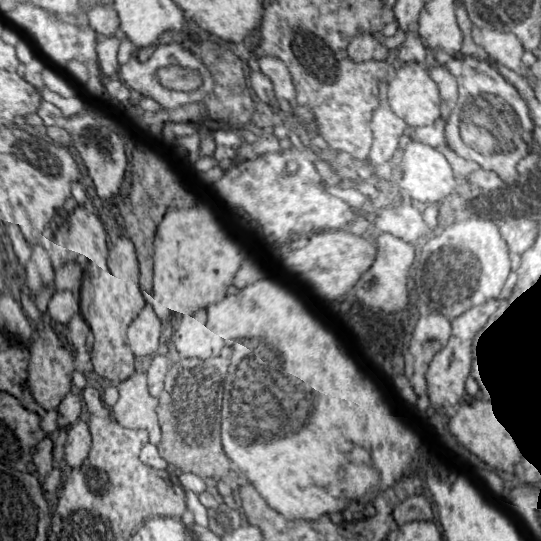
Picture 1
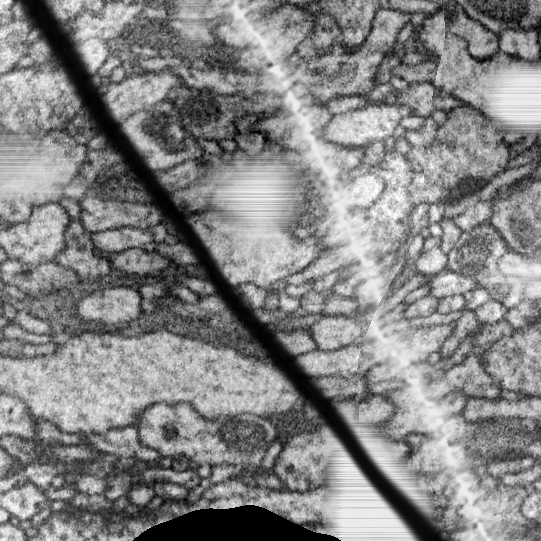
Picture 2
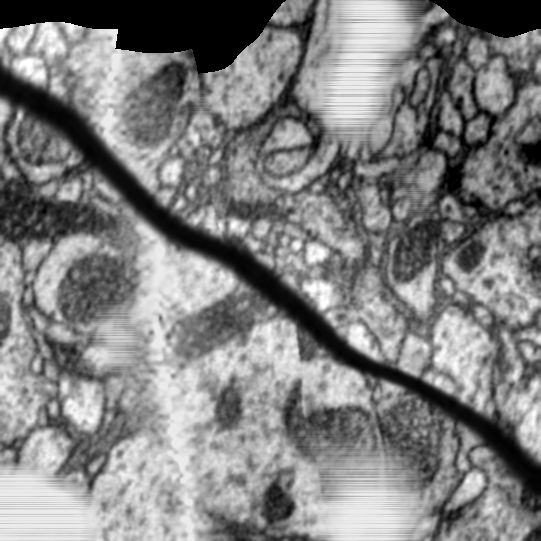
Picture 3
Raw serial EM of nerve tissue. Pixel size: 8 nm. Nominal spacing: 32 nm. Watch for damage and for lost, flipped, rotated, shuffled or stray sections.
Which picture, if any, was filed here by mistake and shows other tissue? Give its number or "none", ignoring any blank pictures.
2

